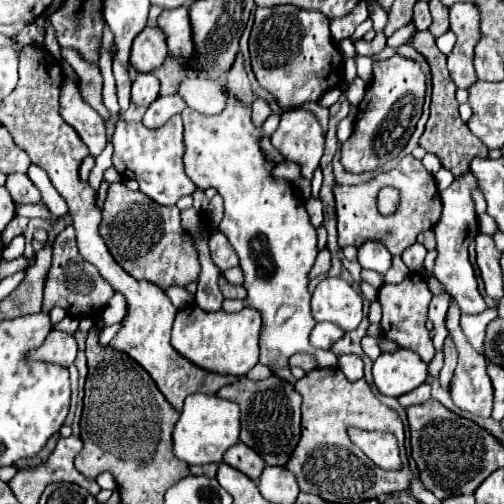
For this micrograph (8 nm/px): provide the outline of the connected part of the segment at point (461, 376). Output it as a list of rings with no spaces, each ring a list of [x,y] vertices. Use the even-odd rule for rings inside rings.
[[[450,297],[450,307],[448,307],[444,323],[446,323],[448,335],[452,337],[456,349],[458,349],[458,367],[456,367],[456,375],[452,379],[450,395],[452,395],[458,409],[468,411],[468,413],[478,415],[478,417],[490,417],[490,413],[492,413],[492,383],[490,383],[490,377],[486,373],[486,359],[480,353],[476,353],[472,349],[472,345],[466,341],[466,337],[464,337],[464,333],[460,329],[460,315],[462,315],[460,307]]]

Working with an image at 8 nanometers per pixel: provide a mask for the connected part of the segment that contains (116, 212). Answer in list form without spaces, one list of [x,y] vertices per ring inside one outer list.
[[[112,183],[104,201],[98,233],[116,263],[136,279],[146,279],[160,289],[168,289],[172,285],[186,287],[198,277],[198,255],[192,243],[184,237],[176,205],[158,205],[144,193],[130,191],[124,183]]]

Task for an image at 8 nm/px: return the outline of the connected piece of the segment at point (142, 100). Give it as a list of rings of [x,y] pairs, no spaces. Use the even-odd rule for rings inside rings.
[[[138,73],[136,81],[132,83],[132,103],[148,107],[160,91],[160,81],[152,73]]]

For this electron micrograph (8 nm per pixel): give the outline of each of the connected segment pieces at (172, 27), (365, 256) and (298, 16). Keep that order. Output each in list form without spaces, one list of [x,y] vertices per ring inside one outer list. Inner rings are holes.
[[[186,7],[162,11],[162,15],[158,17],[158,25],[168,35],[168,51],[172,57],[178,57],[180,61],[184,61],[188,59],[188,55],[194,55],[192,31],[190,31]]]
[[[366,241],[364,245],[358,247],[358,263],[362,265],[362,269],[374,269],[378,273],[386,273],[392,265],[392,255],[382,243]]]
[[[296,5],[256,9],[250,33],[250,63],[260,87],[272,93],[284,111],[318,101],[344,79],[344,57],[330,37],[328,19],[320,11],[306,11]]]

